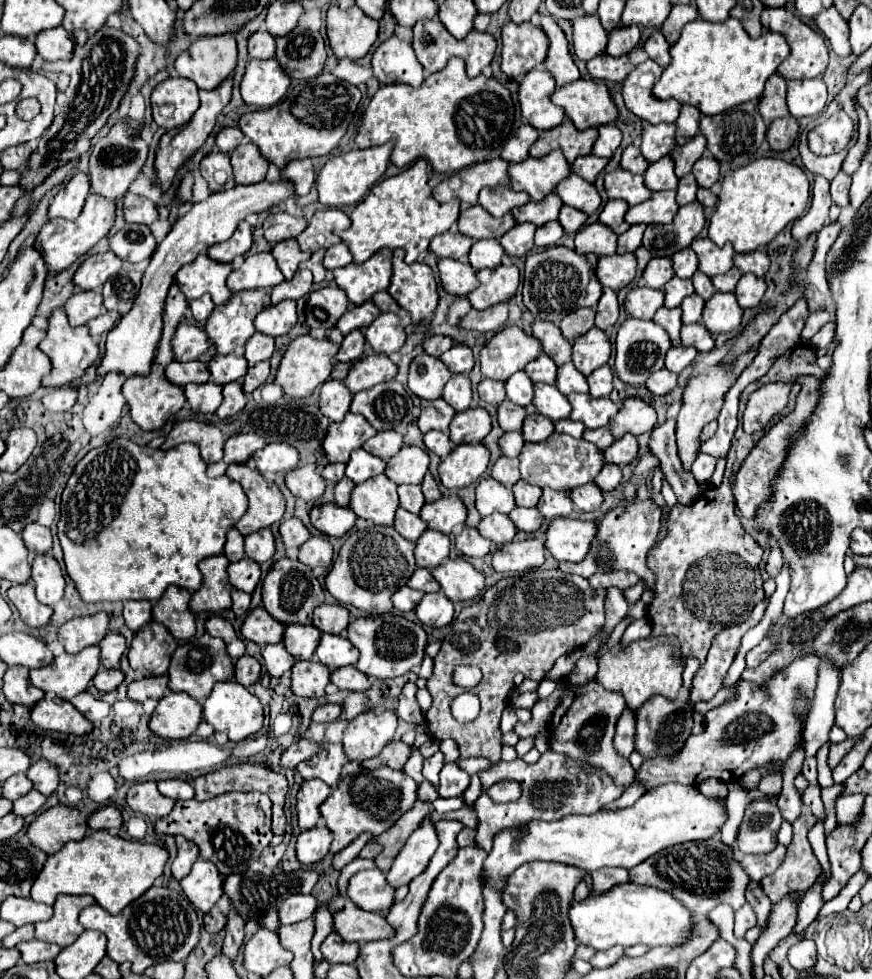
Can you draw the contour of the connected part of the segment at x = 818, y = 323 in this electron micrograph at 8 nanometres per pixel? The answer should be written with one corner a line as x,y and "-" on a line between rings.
817,310
810,312
804,328
801,332
800,338
802,340
810,340
823,326
829,322
830,317
827,310

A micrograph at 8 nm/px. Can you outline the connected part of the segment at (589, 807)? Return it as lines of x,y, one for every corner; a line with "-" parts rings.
545,752
535,764
527,764
523,760
513,762
497,762
489,770
479,774
483,790
487,790
493,782
503,778
513,778
521,782
521,798
511,804
495,804
493,800
475,800
475,812
479,816
479,828
477,828
477,846
489,852
493,844
493,836
501,832
503,828
523,828
525,824
533,820
561,820
569,814
595,814
601,810
601,806
617,800
623,794
623,788
617,788
607,774
601,774
601,770
589,768
581,762
569,760
557,752

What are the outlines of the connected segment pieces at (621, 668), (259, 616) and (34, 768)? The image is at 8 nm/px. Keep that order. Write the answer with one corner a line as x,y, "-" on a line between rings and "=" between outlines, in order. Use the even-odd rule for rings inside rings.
659,636
659,638
635,640
629,644
625,652
611,650
603,654
599,660
597,682
603,684
603,688
621,692
627,700
627,706
631,710
637,710
651,696
665,696
669,700
675,700
681,690
681,672
683,664
681,664
679,642
669,636
=
255,608
247,614
241,634
247,640
253,640
255,644
259,644
261,648
267,644
277,644
281,642
285,626
281,622
277,622
265,608
=
37,760
31,764
27,778
41,794
51,796
59,786
59,768
49,760

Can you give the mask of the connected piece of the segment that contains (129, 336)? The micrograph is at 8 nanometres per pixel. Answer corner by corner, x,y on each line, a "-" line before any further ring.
289,180
279,182
257,182
249,186
233,186
229,190
221,190
217,194
211,194
203,202
195,202
185,216
179,216
173,224
171,232
161,240
161,244
155,248
151,262
143,274
143,284
139,290
139,296
133,304
133,308
119,320
119,324
107,334
105,344
105,356
99,366
99,374
107,374
111,370
123,372
125,376
135,374
147,374
151,368
151,362
155,358
157,342
161,338
163,330
163,312
165,312
165,298
169,292
169,286
173,284
173,276
179,268
185,264
193,264
193,260
207,252
209,246
215,242
225,242
231,238
233,230
237,230
237,224
251,212
265,212
277,206
279,202
293,198
295,188

